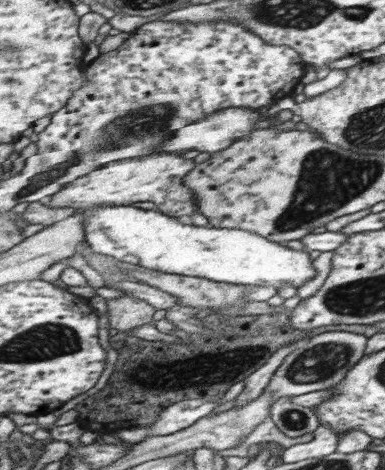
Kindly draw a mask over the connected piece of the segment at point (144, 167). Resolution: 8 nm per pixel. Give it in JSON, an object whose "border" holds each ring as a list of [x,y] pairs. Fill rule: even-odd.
{"border":[[[155,152],[153,154],[115,161],[86,174],[67,185],[60,193],[54,194],[45,203],[53,208],[96,208],[96,206],[131,206],[137,202],[187,202],[191,196],[183,184],[183,176],[193,170],[195,162],[183,160],[173,152]]]}

